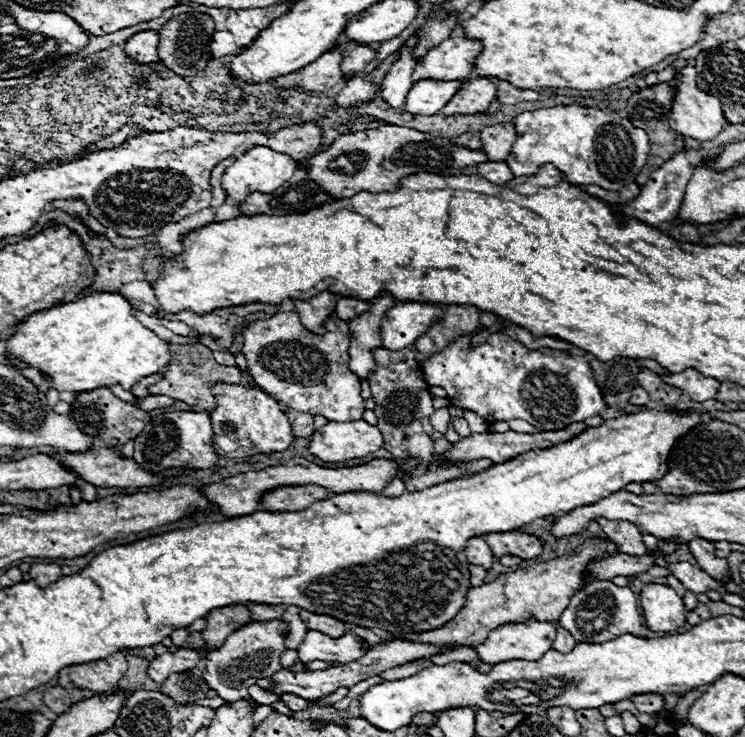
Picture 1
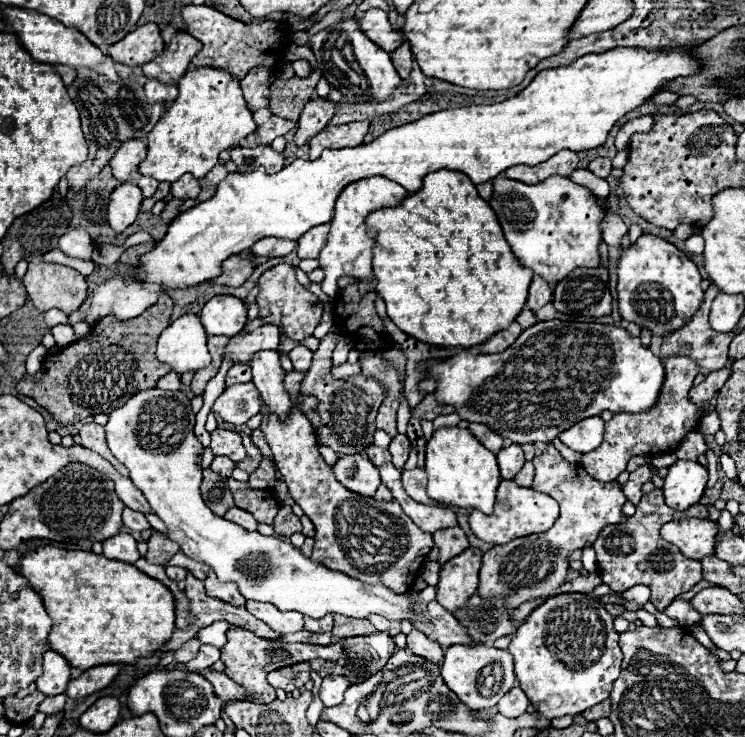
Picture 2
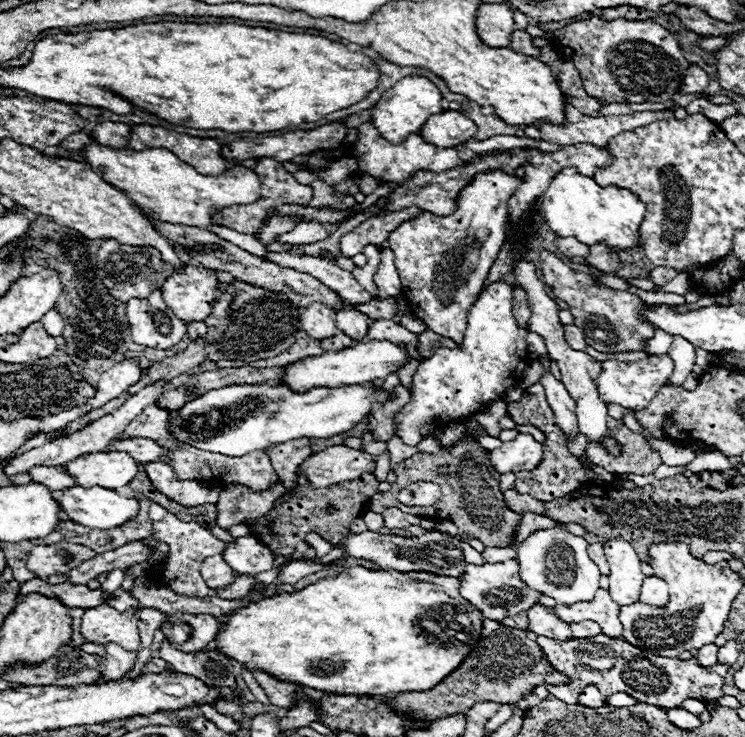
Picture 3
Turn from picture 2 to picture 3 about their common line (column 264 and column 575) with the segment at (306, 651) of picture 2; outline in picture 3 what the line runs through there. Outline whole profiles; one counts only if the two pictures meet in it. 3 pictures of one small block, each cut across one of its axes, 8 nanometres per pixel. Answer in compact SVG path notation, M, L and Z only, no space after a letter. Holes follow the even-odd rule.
M604 634L592 636L592 638L574 638L570 642L554 642L552 638L536 638L536 640L540 642L548 662L556 670L562 670L570 674L570 678L574 678L574 682L562 688L548 688L562 702L570 702L570 704L578 702L582 688L588 684L594 684L602 692L604 698L614 692L626 692L638 698L640 702L654 704L660 708L680 706L686 698L710 702L722 696L722 684L728 672L728 666L722 666L722 664L700 668L696 658L678 660L678 658L664 658L664 656L648 656L646 652L640 652L636 646L622 642L622 638L610 638ZM606 666L614 666L614 668L606 670ZM588 668L594 668L594 670L588 670Z

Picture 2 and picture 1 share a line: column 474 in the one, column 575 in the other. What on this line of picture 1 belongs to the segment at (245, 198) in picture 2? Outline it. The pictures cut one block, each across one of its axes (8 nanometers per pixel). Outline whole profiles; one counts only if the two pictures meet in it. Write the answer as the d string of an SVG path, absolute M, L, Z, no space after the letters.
M556 106L522 112L514 120L514 128L514 150L510 158L506 158L514 176L530 176L536 174L542 164L554 164L572 184L596 184L606 190L620 190L636 180L650 154L648 134L612 110Z

